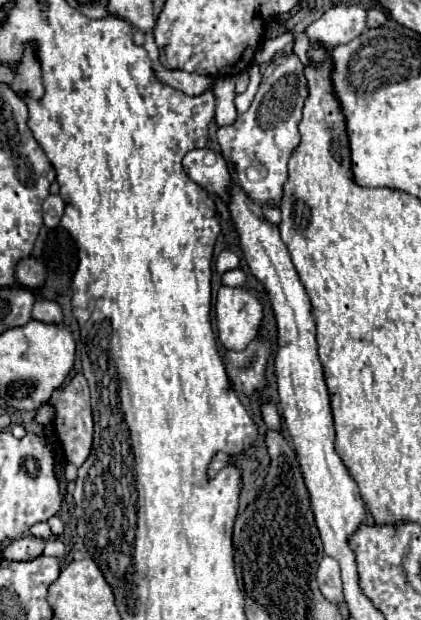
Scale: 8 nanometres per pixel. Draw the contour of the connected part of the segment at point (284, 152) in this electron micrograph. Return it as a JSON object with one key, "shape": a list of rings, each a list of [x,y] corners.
{"shape":[[[276,55],[262,73],[262,83],[250,109],[238,115],[232,125],[218,129],[222,157],[236,163],[236,181],[258,205],[264,205],[268,199],[274,199],[276,203],[282,199],[282,183],[286,181],[288,171],[286,163],[300,143],[298,123],[306,97],[308,87],[300,59],[296,55]]]}

